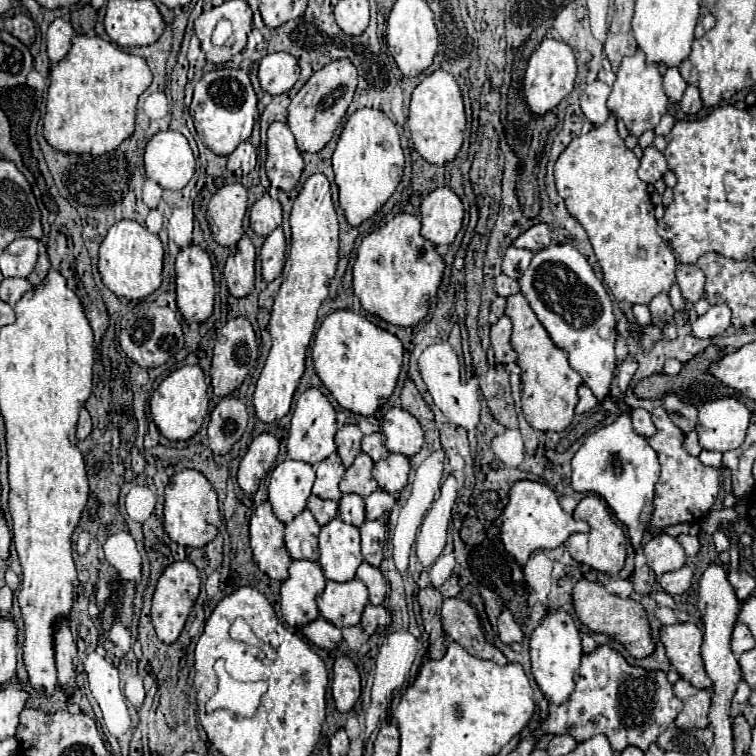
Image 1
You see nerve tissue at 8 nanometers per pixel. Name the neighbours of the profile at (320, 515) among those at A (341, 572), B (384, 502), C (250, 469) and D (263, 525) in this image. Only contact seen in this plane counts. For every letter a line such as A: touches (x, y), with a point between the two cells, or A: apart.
A: touches (330, 520)
B: apart
C: apart
D: apart

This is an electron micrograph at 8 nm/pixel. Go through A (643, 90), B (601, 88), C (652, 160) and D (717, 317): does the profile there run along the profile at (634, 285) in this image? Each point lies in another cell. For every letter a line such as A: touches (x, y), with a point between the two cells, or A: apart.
A: touches (626, 146)
B: touches (605, 121)
C: touches (638, 174)
D: apart

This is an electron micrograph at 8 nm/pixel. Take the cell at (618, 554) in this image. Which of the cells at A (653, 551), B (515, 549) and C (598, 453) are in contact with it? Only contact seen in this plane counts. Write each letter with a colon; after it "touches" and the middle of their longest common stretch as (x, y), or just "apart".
A: apart
B: touches (578, 532)
C: touches (599, 496)

